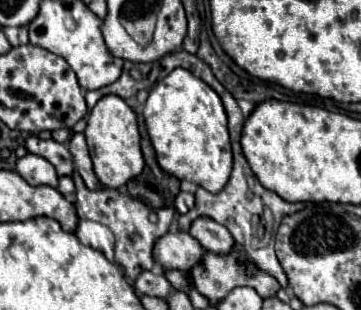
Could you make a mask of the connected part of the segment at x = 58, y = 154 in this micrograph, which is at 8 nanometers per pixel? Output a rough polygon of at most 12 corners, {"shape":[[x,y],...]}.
{"shape":[[26,140],[26,150],[46,158],[60,176],[72,174],[72,156],[64,144]]}

